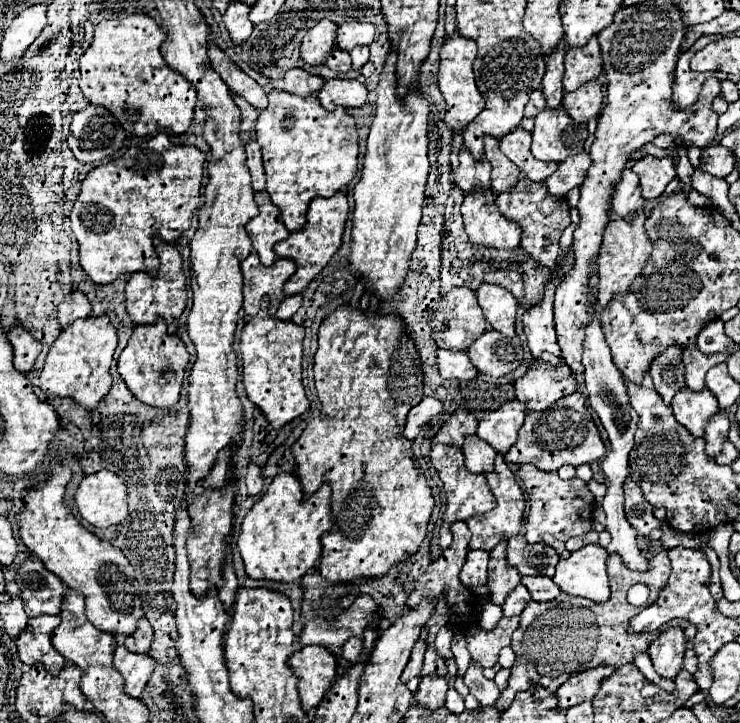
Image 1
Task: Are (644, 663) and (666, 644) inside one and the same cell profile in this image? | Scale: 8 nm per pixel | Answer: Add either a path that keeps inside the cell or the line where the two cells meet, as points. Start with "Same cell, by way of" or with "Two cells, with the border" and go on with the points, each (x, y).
Two cells, with the border (648, 652), (654, 670), (663, 679)

